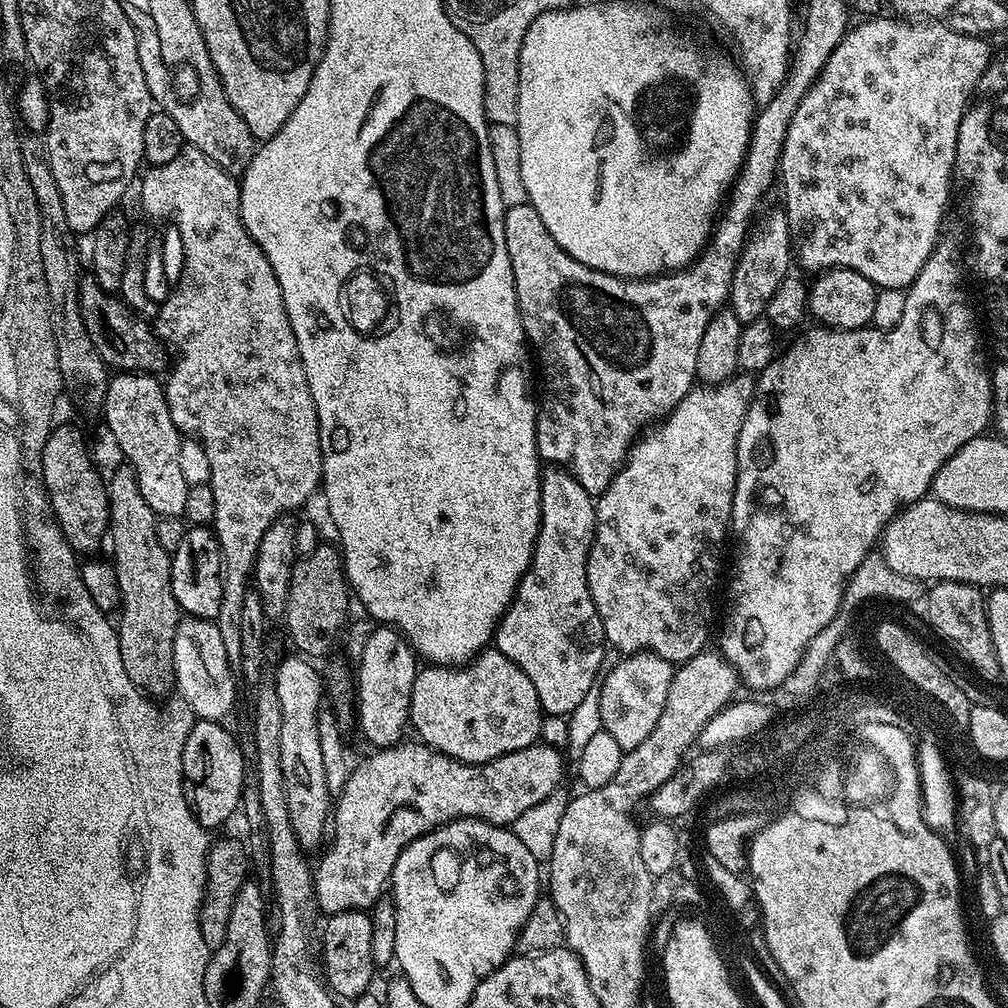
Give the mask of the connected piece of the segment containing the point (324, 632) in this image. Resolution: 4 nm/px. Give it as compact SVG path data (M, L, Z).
M321 542L309 556L297 563L290 578L288 606L284 610L283 623L288 623L288 636L297 653L305 657L320 656L328 652L342 636L347 621L347 600L350 595L348 577L344 575L344 561L339 547L331 548Z

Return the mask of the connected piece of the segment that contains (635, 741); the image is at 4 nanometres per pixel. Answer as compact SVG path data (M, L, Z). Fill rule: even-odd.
M633 652L607 672L598 684L598 724L623 752L634 750L650 738L650 730L658 726L662 709L666 706L666 694L670 694L670 682L674 665L653 652ZM605 679L605 680L604 680ZM604 680L604 681L603 681ZM600 692L600 698L599 698Z

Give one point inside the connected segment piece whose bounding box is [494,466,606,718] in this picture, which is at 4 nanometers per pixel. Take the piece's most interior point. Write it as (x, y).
(552, 631)

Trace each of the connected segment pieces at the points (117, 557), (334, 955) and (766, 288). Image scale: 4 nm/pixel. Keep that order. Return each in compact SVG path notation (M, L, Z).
M121 466L116 473L106 480L108 489L108 536L110 544L112 540L112 557L110 563L116 569L116 587L118 589L118 613L120 612L120 624L118 620L118 646L120 657L124 663L126 674L130 682L140 689L145 696L157 698L167 697L168 691L173 691L175 685L175 670L172 665L174 658L174 634L182 617L178 602L174 598L174 590L170 586L170 574L172 573L171 555L158 542L158 530L156 512L150 510L146 498L142 498L142 489L138 487L138 478L134 470L127 466Z
M367 911L359 912L334 912L327 917L328 920L323 921L322 932L324 928L324 956L322 952L322 975L331 991L335 993L341 1001L351 1002L358 999L363 992L369 991L373 987L372 975L378 972L376 963L372 960L370 954L371 931L372 925L371 915Z
M777 210L770 213L757 228L755 225L738 258L738 266L734 266L727 307L738 318L740 324L746 325L763 317L766 302L770 302L774 290L778 290L778 285L789 276L791 268L788 267L791 264L794 264L794 229L788 222L787 212Z

